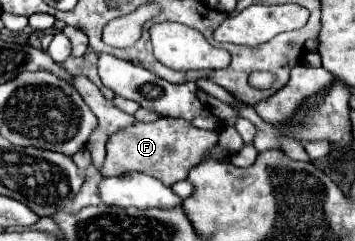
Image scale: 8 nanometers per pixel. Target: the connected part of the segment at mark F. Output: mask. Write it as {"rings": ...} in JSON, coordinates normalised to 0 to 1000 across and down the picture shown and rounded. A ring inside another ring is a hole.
{"rings":[[[451,485],[434,510],[377,510],[332,552],[321,552],[299,593],[299,668],[287,710],[327,710],[304,726],[344,726],[366,710],[394,710],[423,734],[439,734],[468,776],[524,743],[530,701],[558,685],[586,618],[614,593],[614,544],[552,535],[518,494]]]}

